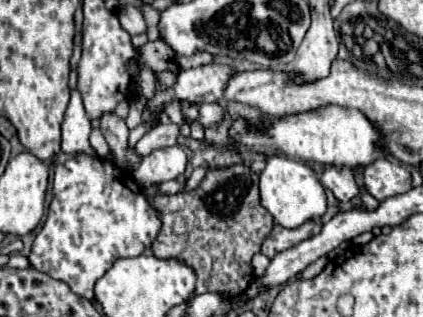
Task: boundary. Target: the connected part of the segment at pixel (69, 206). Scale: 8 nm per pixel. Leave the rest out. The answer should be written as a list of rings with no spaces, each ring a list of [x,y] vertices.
[[[75,154],[73,158],[69,158],[67,162],[63,164],[57,164],[55,166],[55,176],[53,176],[53,202],[49,204],[49,212],[47,212],[47,220],[41,228],[41,232],[35,236],[35,242],[33,242],[33,248],[31,248],[31,254],[29,254],[29,262],[35,270],[39,272],[45,272],[49,274],[51,278],[55,280],[63,280],[69,284],[69,288],[77,294],[77,296],[83,296],[87,300],[93,298],[93,286],[95,282],[111,268],[111,264],[119,258],[131,258],[131,256],[139,256],[143,254],[145,248],[149,248],[153,244],[153,238],[157,236],[157,230],[161,230],[161,220],[157,218],[157,210],[153,210],[151,202],[147,200],[145,192],[141,186],[137,186],[137,182],[133,182],[133,176],[123,172],[119,166],[115,166],[111,160],[103,160],[103,158],[93,158],[93,156],[87,156],[87,154]]]

